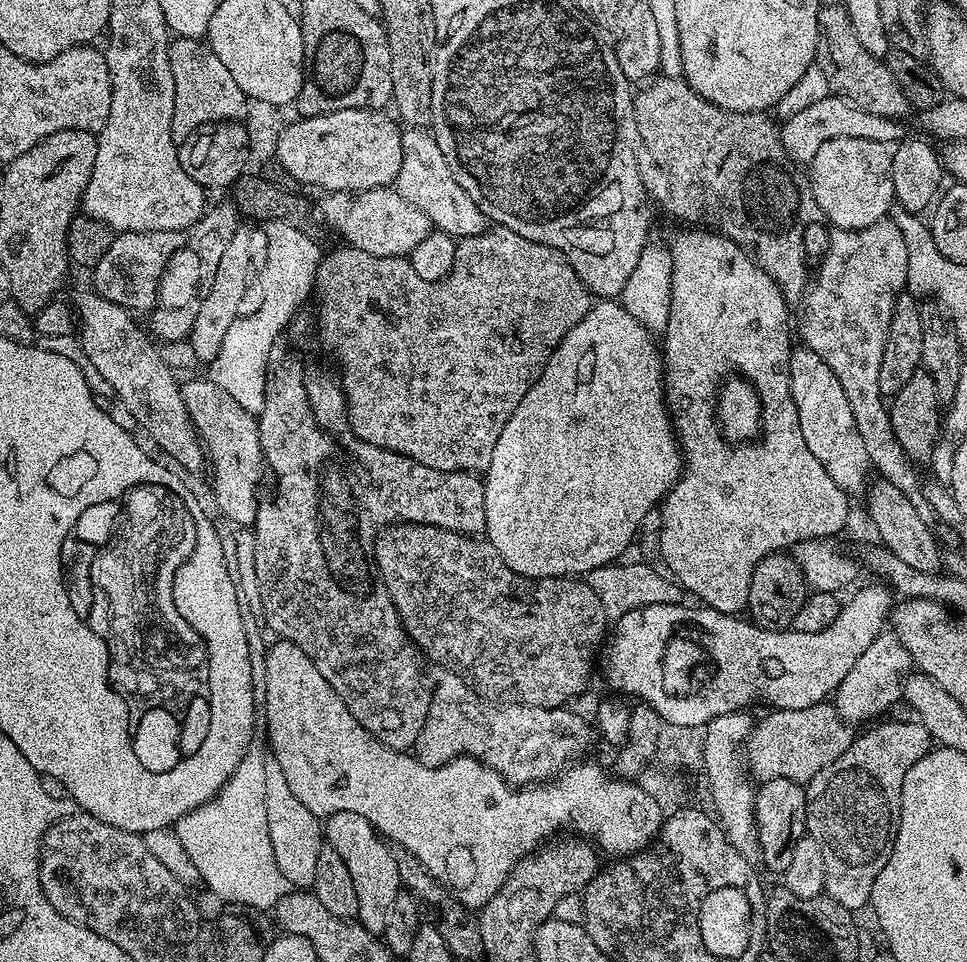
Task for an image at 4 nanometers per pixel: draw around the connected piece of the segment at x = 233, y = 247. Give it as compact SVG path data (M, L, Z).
M256 222L241 223L240 229L230 238L222 258L218 261L218 271L210 282L194 318L192 332L187 337L187 343L192 343L192 352L198 359L211 362L222 350L222 338L226 338L226 330L230 330L232 323L242 315L240 308L248 296L248 287L252 284L252 275L257 275L263 269L268 253L268 239L263 227Z

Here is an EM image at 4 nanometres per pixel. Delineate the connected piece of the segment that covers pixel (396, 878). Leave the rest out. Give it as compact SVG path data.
M339 812L327 817L322 828L327 847L338 850L342 854L342 862L346 862L346 870L350 870L350 878L354 878L354 890L358 894L358 914L356 920L367 932L383 933L386 918L390 918L390 910L394 906L394 898L402 890L398 862L394 862L392 848L376 827L362 814Z

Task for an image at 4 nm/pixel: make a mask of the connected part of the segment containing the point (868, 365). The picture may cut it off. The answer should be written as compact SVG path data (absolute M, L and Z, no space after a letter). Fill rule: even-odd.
M885 218L874 222L874 226L866 226L862 230L842 230L841 228L835 229L831 233L833 236L828 240L828 249L824 252L824 257L820 260L820 269L815 269L814 279L809 283L803 297L802 305L804 304L804 309L800 312L800 332L798 328L798 336L802 339L803 347L809 348L814 351L815 354L818 354L819 358L822 358L822 361L826 362L827 366L830 366L830 369L834 370L834 374L838 376L838 380L841 382L843 389L846 392L846 396L850 402L850 408L855 414L855 422L858 425L858 430L861 431L862 443L865 445L867 457L870 458L872 468L877 471L877 475L888 482L892 486L897 487L898 490L902 491L902 494L905 495L907 499L911 502L914 507L914 510L918 513L918 518L921 518L922 522L928 528L935 529L938 518L937 514L934 512L934 508L930 506L924 492L922 480L916 476L915 467L912 462L909 460L908 456L901 448L901 443L898 442L897 438L894 436L893 432L893 423L890 422L890 416L888 408L886 405L886 397L880 392L880 387L878 386L878 370L882 370L882 350L886 350L886 338L888 337L888 331L890 330L890 318L894 314L894 306L896 305L896 300L899 296L905 291L907 285L907 250L906 250L906 241L902 238L902 232L899 230L898 226L892 219Z

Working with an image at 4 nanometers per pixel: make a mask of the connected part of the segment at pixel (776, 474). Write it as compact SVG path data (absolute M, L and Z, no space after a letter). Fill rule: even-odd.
M684 230L688 232L680 232L676 236L676 241L670 244L670 251L672 253L672 293L670 294L670 318L666 322L666 330L662 334L662 355L664 358L664 402L668 405L668 415L672 417L672 426L676 430L676 439L680 442L680 451L684 458L684 471L681 472L679 480L677 480L672 491L664 497L660 512L660 556L664 559L663 567L667 569L673 580L685 589L693 597L696 596L701 605L713 608L719 612L725 612L731 616L743 613L748 606L748 595L750 594L750 578L754 574L754 570L758 566L758 562L762 558L766 558L775 552L783 552L792 549L798 542L806 542L807 540L827 540L829 538L836 538L836 535L843 530L848 524L848 503L850 497L847 492L844 492L839 486L838 482L834 482L834 478L830 478L830 474L826 474L826 469L822 467L822 462L818 462L818 458L814 458L814 454L810 454L810 446L806 446L806 438L802 438L802 425L798 423L798 406L794 406L794 397L790 390L790 358L794 347L794 332L788 329L788 308L790 308L789 301L784 299L782 290L776 285L776 280L770 278L770 274L766 274L758 265L752 260L752 257L746 252L741 252L740 247L728 240L725 236L721 236L719 232L711 230ZM733 374L739 374L743 379L747 380L756 390L756 397L760 399L760 428L762 429L762 436L764 434L764 441L761 444L754 444L756 442L740 442L733 446L725 439L723 432L721 432L720 422L717 419L717 401L718 393L722 387L722 381L725 378L731 377Z

